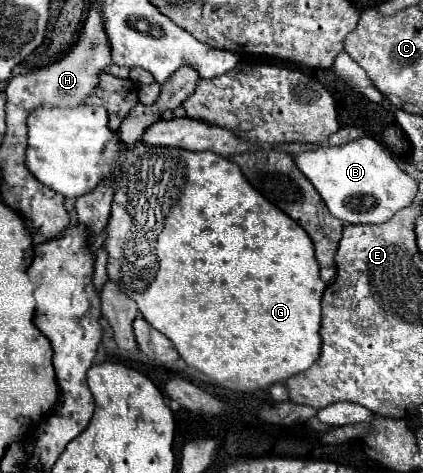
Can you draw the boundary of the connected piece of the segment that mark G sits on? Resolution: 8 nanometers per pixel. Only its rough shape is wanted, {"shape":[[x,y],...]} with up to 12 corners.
{"shape":[[27,118],[67,198],[113,180],[109,278],[235,392],[309,368],[307,232],[215,152]]}

